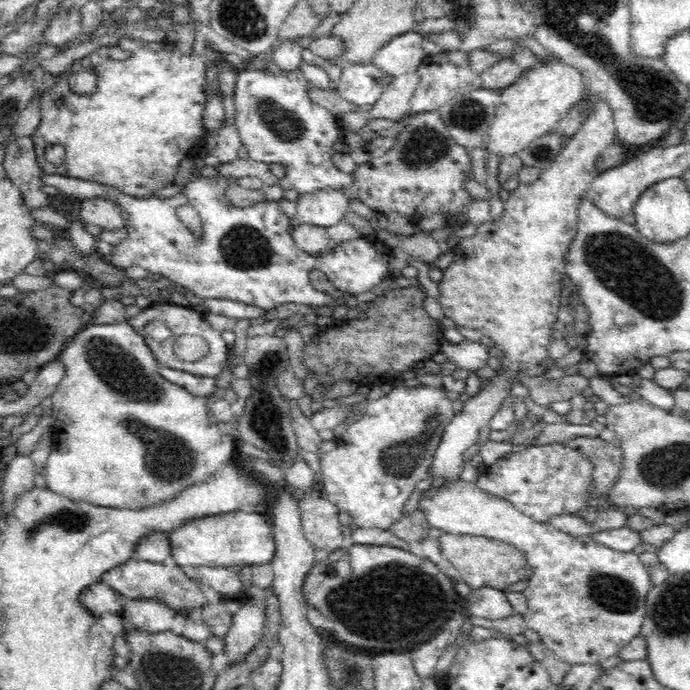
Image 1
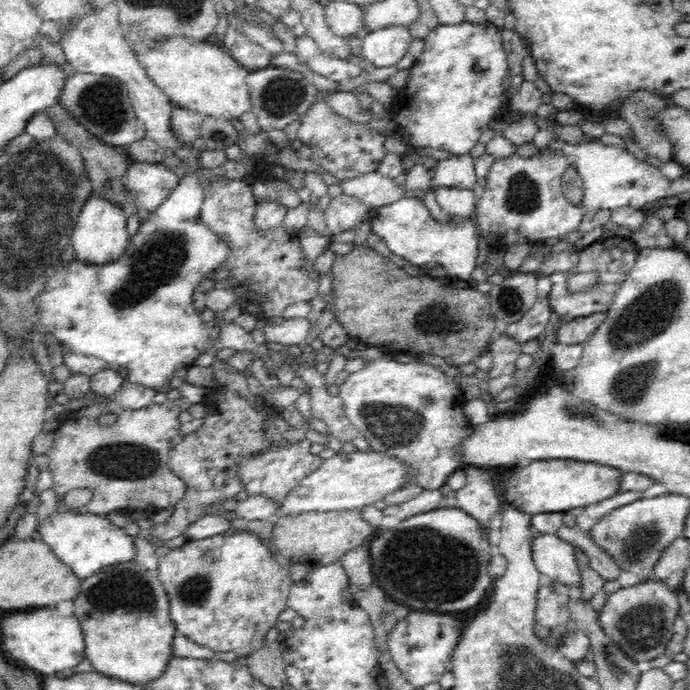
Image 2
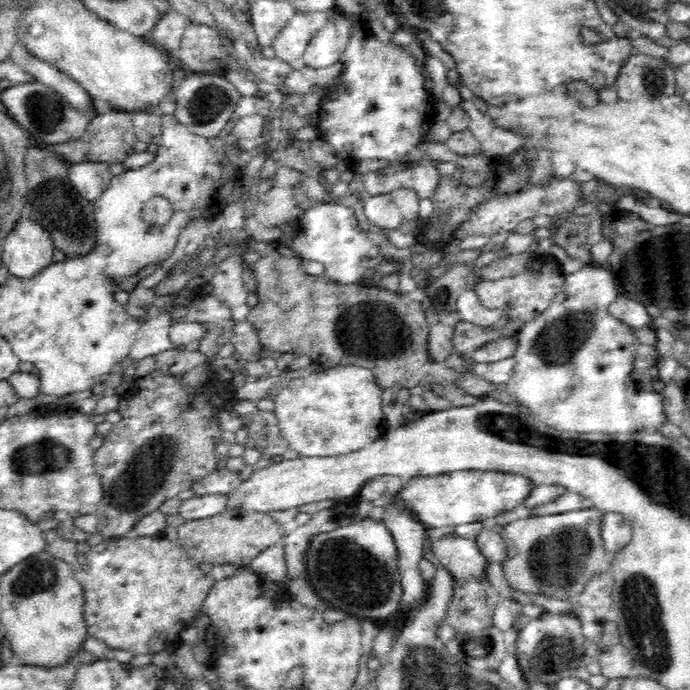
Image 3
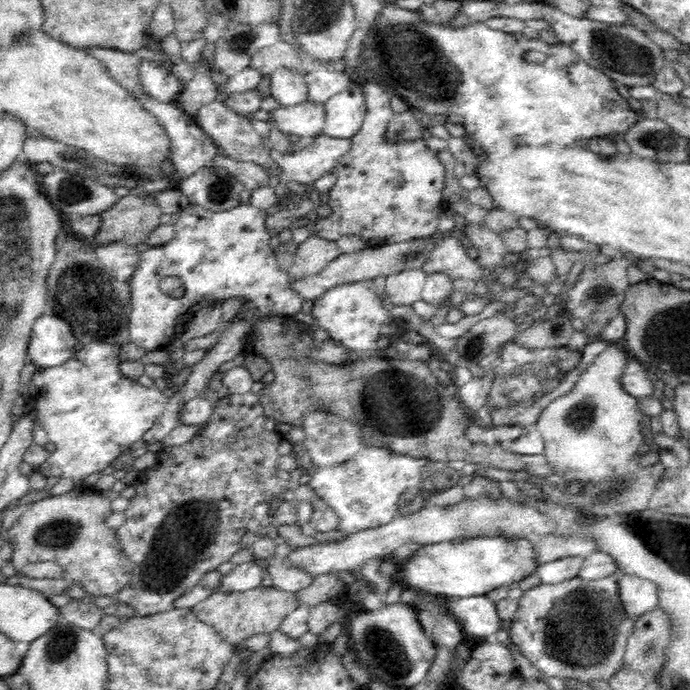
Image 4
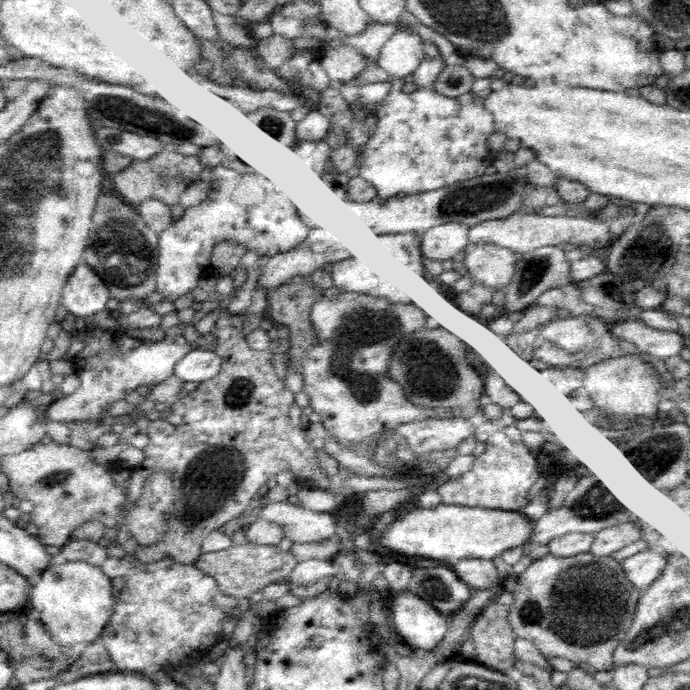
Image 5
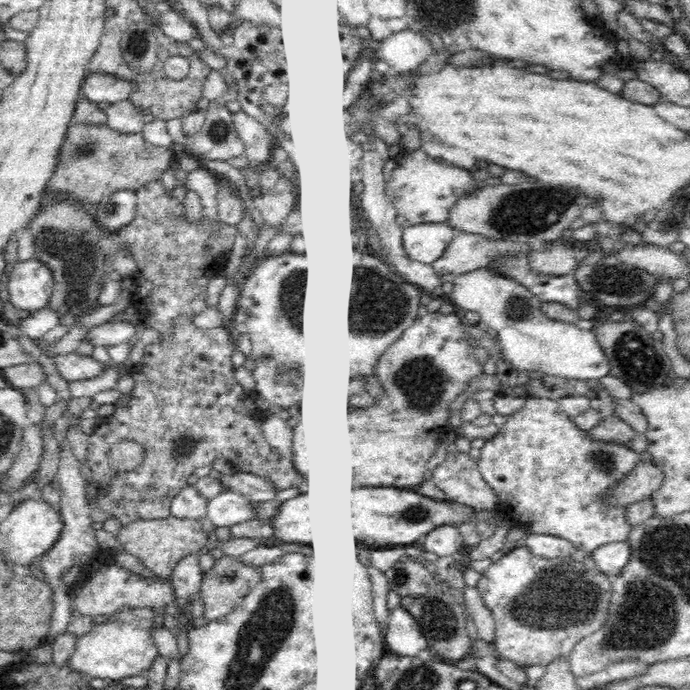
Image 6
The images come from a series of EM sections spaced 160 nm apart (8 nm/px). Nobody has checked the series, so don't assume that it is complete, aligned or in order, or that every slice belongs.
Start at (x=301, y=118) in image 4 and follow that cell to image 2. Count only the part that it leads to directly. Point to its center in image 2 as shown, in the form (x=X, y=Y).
(x=401, y=10)

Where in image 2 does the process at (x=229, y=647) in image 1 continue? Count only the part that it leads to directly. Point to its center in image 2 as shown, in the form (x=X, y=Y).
(x=555, y=559)

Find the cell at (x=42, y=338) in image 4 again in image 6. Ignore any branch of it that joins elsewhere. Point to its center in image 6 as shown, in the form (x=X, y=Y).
(x=30, y=286)

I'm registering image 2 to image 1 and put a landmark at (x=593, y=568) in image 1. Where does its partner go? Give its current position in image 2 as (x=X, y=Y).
(x=218, y=559)

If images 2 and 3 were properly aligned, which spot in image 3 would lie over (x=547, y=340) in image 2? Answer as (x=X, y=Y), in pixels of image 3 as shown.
(x=473, y=352)

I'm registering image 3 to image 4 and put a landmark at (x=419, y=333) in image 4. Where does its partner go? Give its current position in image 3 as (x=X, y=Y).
(x=396, y=260)

